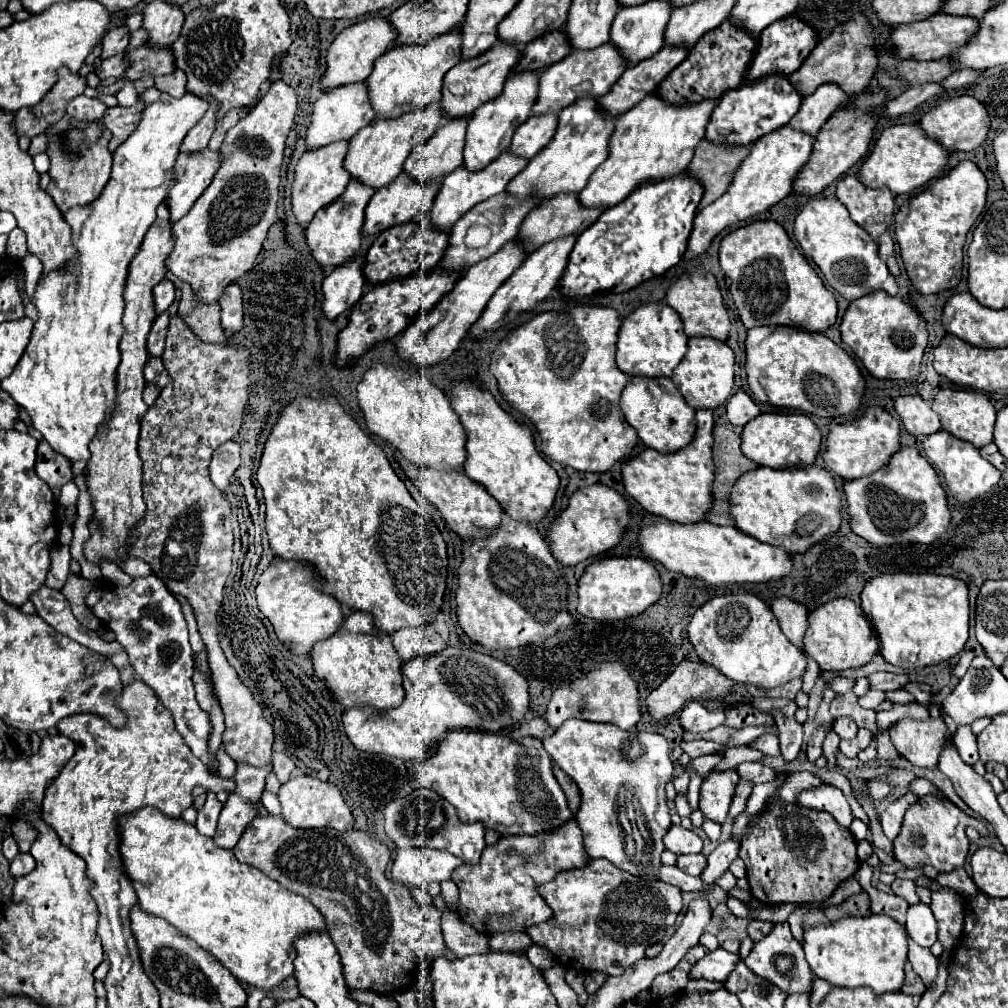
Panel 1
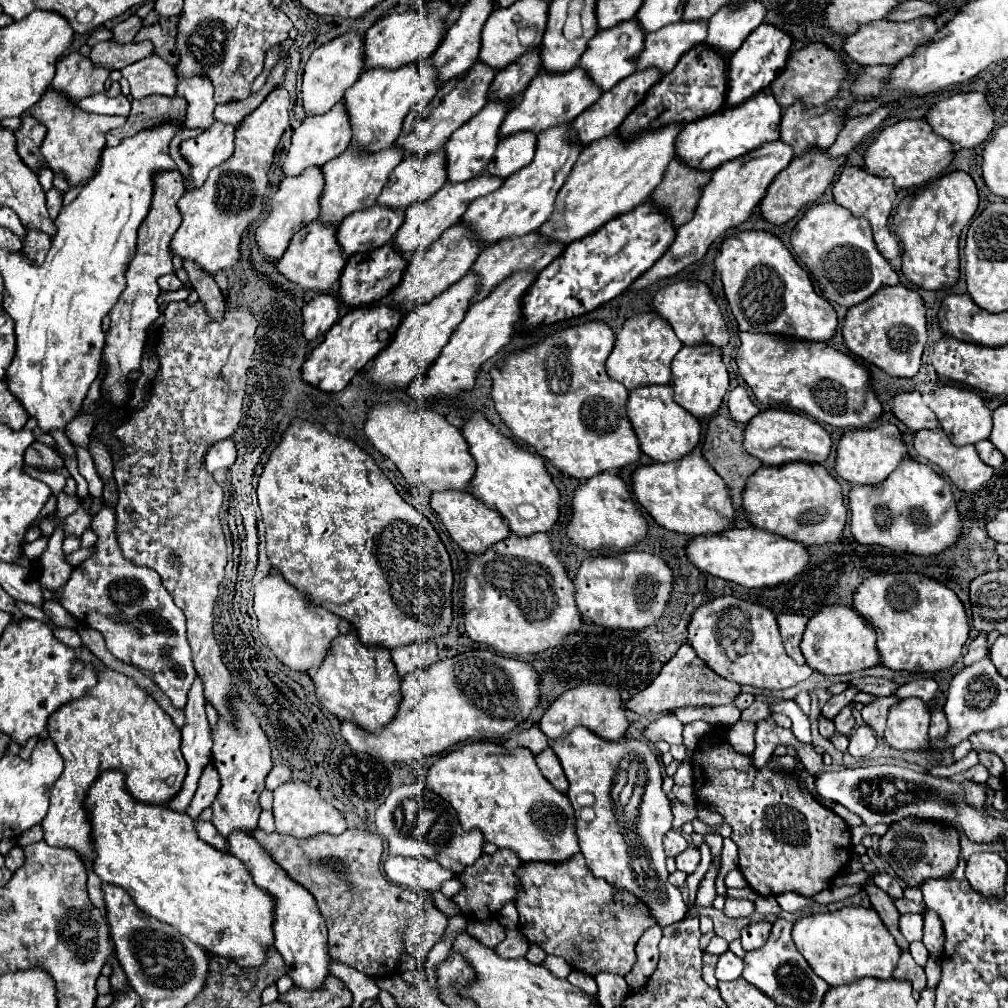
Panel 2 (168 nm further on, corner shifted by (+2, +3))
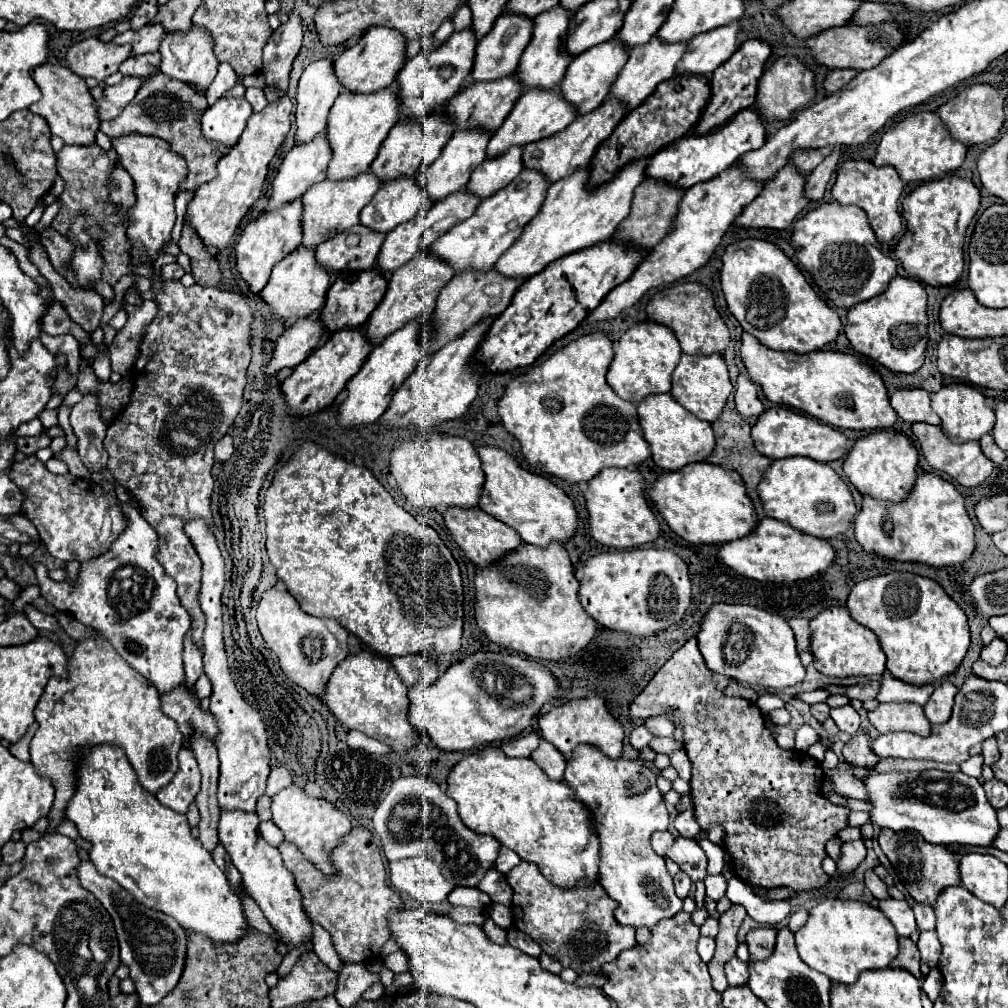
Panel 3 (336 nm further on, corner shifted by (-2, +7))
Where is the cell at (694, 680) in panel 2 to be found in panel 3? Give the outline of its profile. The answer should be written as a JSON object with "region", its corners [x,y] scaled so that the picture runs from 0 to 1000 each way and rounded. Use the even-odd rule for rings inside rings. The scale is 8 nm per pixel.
{"region":[[[685,633],[629,692],[625,698],[625,708],[641,714],[645,710],[659,708],[665,702],[673,704],[671,718],[679,722],[679,742],[687,756],[685,788],[690,813],[696,823],[708,815],[718,817],[718,839],[726,849],[728,865],[736,875],[760,883],[774,879],[782,879],[786,883],[813,881],[823,873],[823,869],[815,863],[815,853],[821,849],[819,835],[841,819],[839,812],[843,802],[829,800],[813,788],[817,770],[813,756],[800,746],[774,742],[768,730],[760,724],[758,710],[748,696],[736,690],[718,688],[724,677],[726,673],[704,667],[692,645],[690,633]]]}

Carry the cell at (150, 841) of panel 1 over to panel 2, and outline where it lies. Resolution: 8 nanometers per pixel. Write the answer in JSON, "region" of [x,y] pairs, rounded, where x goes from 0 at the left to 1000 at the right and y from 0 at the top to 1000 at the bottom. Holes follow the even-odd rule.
{"region":[[[105,764],[91,776],[85,786],[83,802],[91,817],[91,839],[93,839],[93,865],[101,875],[123,881],[135,899],[161,915],[173,919],[179,927],[216,948],[234,952],[240,960],[258,958],[262,954],[262,940],[272,937],[270,929],[270,891],[264,885],[254,883],[250,869],[244,861],[232,853],[226,845],[214,845],[208,837],[202,837],[192,821],[188,810],[173,806],[167,800],[155,800],[133,794],[125,786],[125,770],[119,764]]]}

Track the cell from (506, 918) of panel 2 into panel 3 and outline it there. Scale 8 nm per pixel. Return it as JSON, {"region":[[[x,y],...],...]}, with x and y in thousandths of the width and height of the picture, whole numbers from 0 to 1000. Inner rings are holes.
{"region":[[[484,863],[480,873],[472,881],[482,885],[488,891],[488,895],[496,895],[500,899],[508,899],[508,881],[502,875],[502,869],[496,867],[494,863]]]}

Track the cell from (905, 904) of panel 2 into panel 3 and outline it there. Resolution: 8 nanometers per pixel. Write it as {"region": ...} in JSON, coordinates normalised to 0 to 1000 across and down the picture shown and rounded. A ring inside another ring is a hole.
{"region":[[[909,897],[905,899],[907,903],[907,909],[911,913],[911,919],[915,923],[925,923],[927,921],[927,901],[923,897]]]}

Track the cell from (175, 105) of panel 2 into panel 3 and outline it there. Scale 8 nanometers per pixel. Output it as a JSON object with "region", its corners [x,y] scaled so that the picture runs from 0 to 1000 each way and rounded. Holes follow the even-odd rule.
{"region":[[[157,73],[155,79],[147,79],[139,87],[135,97],[121,109],[117,117],[101,121],[99,129],[109,137],[119,137],[123,133],[147,133],[165,139],[169,147],[187,163],[187,179],[179,188],[194,188],[198,183],[214,175],[214,161],[224,153],[212,141],[200,137],[196,115],[196,111],[200,109],[204,109],[204,97],[196,95],[188,83]]]}

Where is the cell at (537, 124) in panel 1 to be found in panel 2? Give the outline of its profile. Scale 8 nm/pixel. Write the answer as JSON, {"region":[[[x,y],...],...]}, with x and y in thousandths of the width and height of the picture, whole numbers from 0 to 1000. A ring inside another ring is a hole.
{"region":[[[504,135],[504,139],[496,139],[488,161],[482,165],[486,175],[496,179],[508,175],[512,169],[524,165],[532,151],[532,135]]]}

